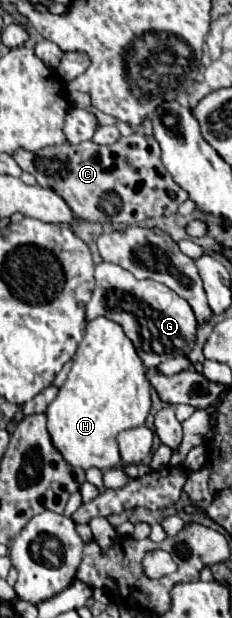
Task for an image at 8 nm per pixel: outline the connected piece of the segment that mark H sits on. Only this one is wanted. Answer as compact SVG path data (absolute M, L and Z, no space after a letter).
M98 316L96 320L90 321L86 319L84 334L78 350L76 348L72 370L64 386L58 390L58 396L52 400L52 404L46 410L48 432L52 436L54 446L72 466L84 470L92 466L98 466L100 470L114 468L120 464L120 454L116 444L118 432L142 426L148 412L150 412L150 382L146 380L146 368L140 356L136 354L134 344L128 340L128 336L124 336L124 330L114 320L108 320L106 316Z

